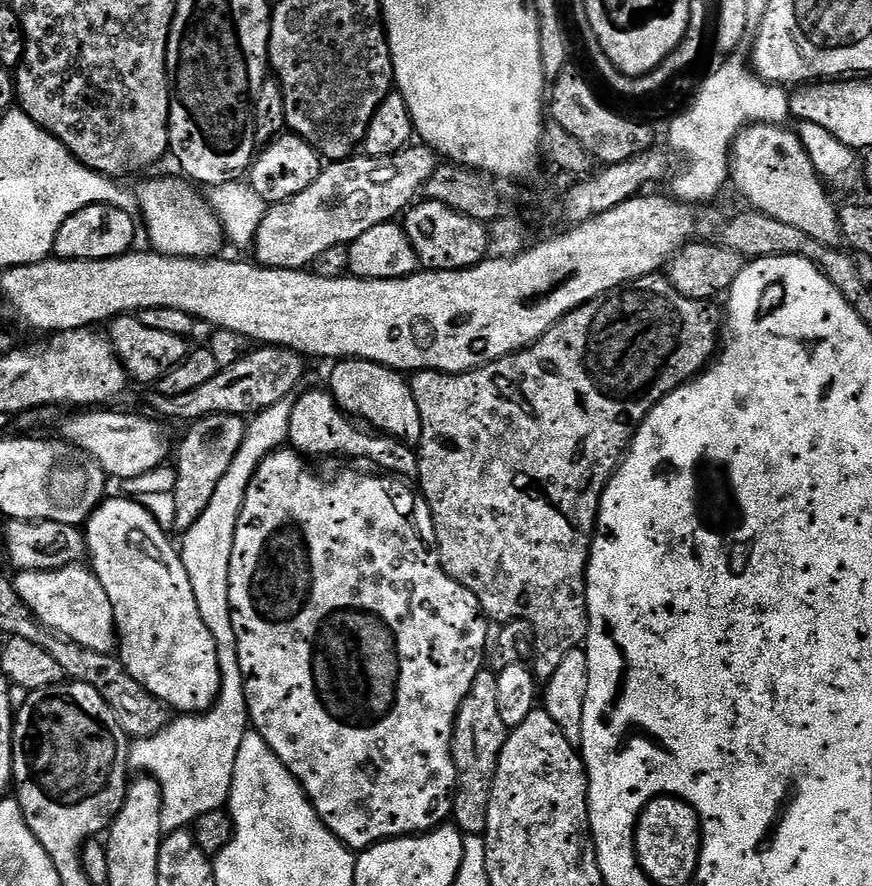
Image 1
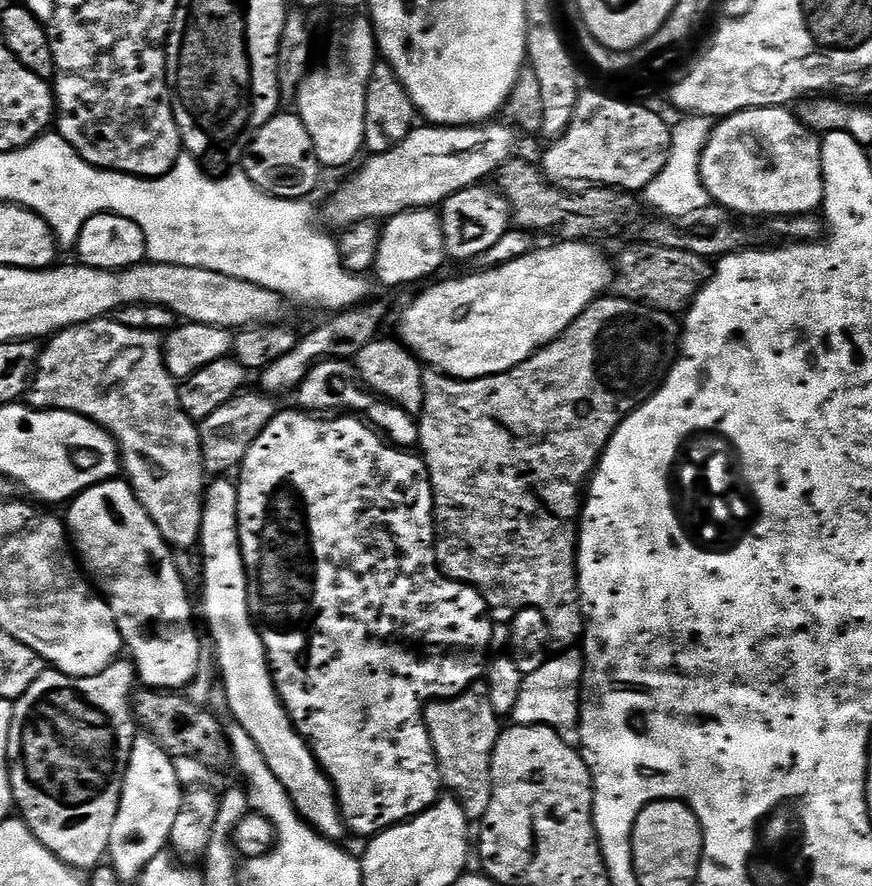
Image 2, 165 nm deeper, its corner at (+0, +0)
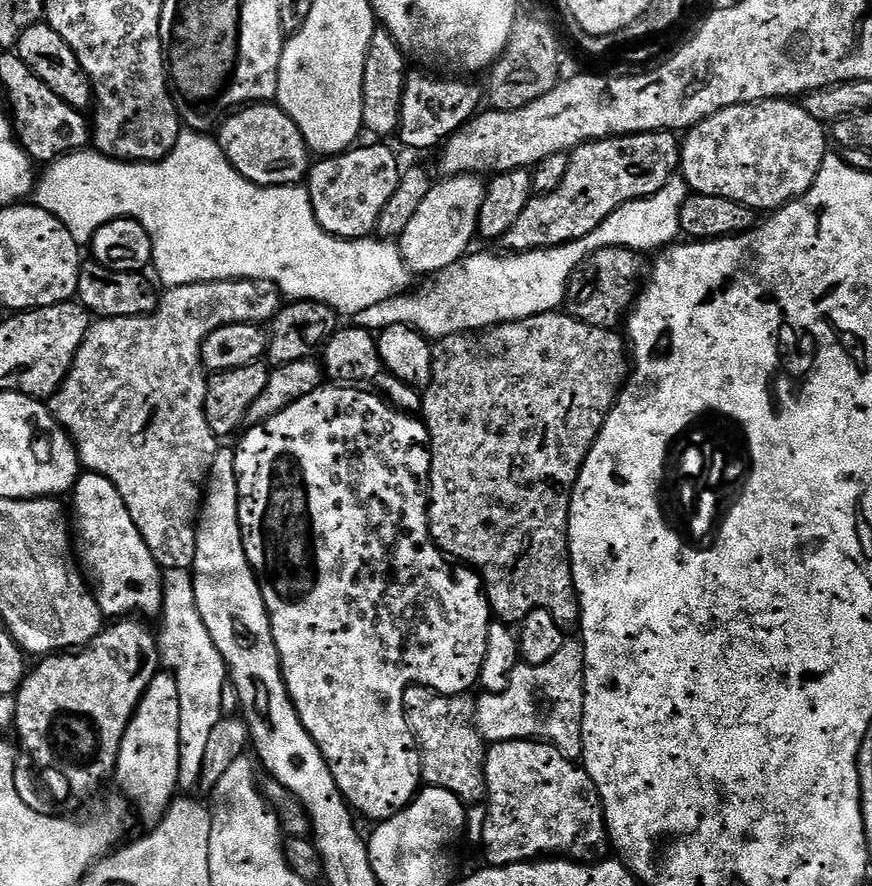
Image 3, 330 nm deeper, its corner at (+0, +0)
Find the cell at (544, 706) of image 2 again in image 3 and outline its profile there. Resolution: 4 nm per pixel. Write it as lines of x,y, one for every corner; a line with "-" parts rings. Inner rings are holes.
565,639
562,650
558,650
558,654
550,658
550,662
517,664
506,690
490,692
481,697
476,700
476,728
485,741
501,744
507,740
539,740
545,744
553,744
567,760
576,762
583,757
584,645
579,639

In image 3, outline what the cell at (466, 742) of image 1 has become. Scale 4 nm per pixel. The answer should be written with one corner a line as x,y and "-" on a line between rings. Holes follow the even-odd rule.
413,686
404,695
404,713
420,749
423,783
448,790
464,805
483,805
488,794
484,773
486,741
476,728
476,700
468,694
446,696
430,688

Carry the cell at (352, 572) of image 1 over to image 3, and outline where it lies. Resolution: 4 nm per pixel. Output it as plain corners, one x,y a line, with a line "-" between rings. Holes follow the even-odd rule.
322,386
286,410
263,420
261,424
251,425
247,430
248,433
245,431
239,437
240,446
235,449
238,518
246,558
260,582
260,593
272,623
288,696
292,699
302,726
310,738
314,738
318,750
322,750
322,758
326,758
330,774
334,774
334,782
338,782
338,790
342,790
353,813
360,815
361,812
373,822
392,819
415,800
422,788
420,749
416,737
408,729
408,719
404,713
406,690
419,686
446,696
471,693
471,688
475,689
480,682
482,658
486,658
486,638
494,622
494,613
488,605
488,594
479,572
467,566
452,566
456,568
448,569
449,561
432,541
428,525
428,486
432,475
428,425
419,415
401,412
383,396
363,387

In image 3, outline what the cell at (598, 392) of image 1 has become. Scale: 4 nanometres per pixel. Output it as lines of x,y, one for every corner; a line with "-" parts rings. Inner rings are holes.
557,310
525,320
512,320
509,324
493,324
491,328
479,332
444,336
433,343
432,357
434,374
422,392
422,419
428,425
432,450
432,475
428,486
428,525
432,541
440,547
445,557
479,572
488,594
488,605
501,621
519,622
526,618
526,614
541,608
554,614
554,622
558,622
560,628
575,629
580,623
580,598
576,595
572,559
568,556
568,511
580,467
586,462
588,451
604,429
606,418
611,414
620,397
620,390
630,375
630,356
626,351
625,337
611,328
591,328
586,322

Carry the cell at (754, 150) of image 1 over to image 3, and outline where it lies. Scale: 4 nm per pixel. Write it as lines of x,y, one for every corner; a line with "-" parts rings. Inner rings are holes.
788,98
782,100
759,100
756,104
735,104
718,114
708,116
701,124
695,124
692,128
687,129
685,136
688,137
683,137
680,145
679,171
682,173
686,183
688,183
689,189
692,192
701,192
702,194
718,194
718,198
730,198
734,202
742,202
746,206
757,210
782,208
785,204
790,203
791,200
797,200
799,196
806,194
806,190
810,190
810,186
814,186
814,182
820,173
820,167
824,165
824,158
830,152
830,148
828,148
830,136
826,131
825,125
819,124
804,107

